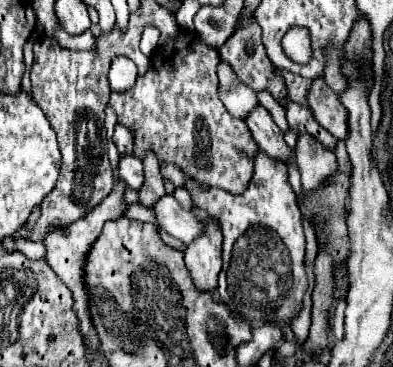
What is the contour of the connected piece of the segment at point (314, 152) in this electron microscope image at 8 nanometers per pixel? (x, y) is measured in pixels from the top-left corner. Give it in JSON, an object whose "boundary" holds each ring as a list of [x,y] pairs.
{"boundary":[[[308,134],[298,136],[296,144],[296,164],[302,174],[302,188],[304,192],[312,192],[326,184],[330,176],[336,172],[336,156],[334,152],[326,150],[320,142],[316,142]]]}

